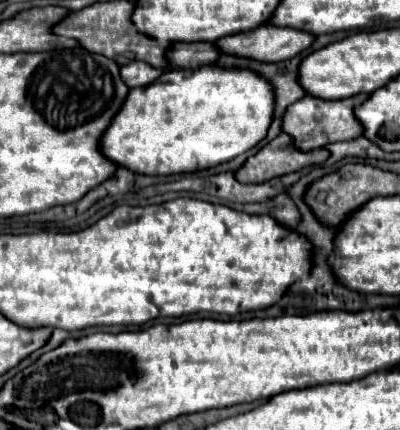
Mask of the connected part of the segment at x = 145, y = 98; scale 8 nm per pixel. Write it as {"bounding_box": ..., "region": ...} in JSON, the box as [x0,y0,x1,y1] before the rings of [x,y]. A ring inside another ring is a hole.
{"bounding_box":[98,66,274,176],"region":[[[206,66],[206,68],[188,68],[188,72],[163,72],[163,74],[152,84],[144,86],[144,88],[132,88],[120,108],[120,112],[112,118],[112,124],[104,130],[104,134],[100,136],[98,148],[100,152],[104,152],[104,156],[108,160],[112,160],[116,166],[120,168],[128,168],[134,174],[146,174],[146,176],[156,176],[156,174],[178,174],[178,172],[194,172],[194,166],[198,166],[200,170],[222,164],[232,160],[234,156],[244,154],[246,150],[250,150],[252,146],[256,146],[264,136],[266,130],[272,122],[272,112],[274,112],[274,94],[272,94],[272,86],[258,76],[252,70],[226,70],[226,68],[216,68],[216,66]]]}

